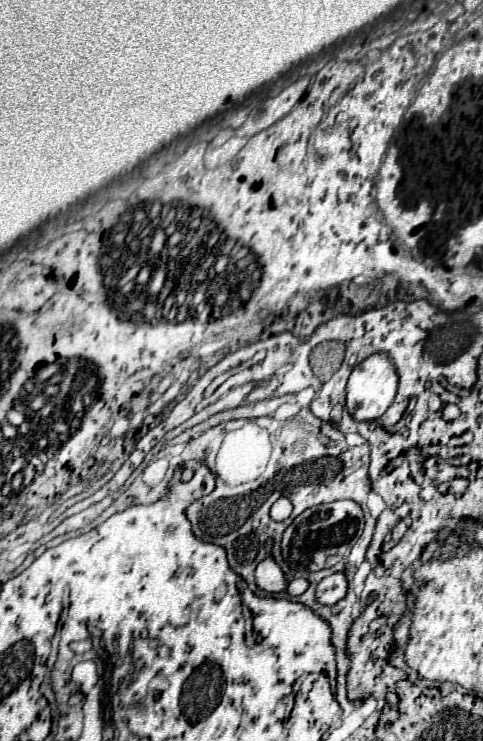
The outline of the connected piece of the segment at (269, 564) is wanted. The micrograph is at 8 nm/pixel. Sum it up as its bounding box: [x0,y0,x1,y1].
[256,556,282,592]

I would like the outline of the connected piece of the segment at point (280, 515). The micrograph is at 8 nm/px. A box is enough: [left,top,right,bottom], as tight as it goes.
[270,498,292,522]

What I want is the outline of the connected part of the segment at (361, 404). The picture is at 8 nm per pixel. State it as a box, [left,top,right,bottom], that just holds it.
[346,354,398,420]

